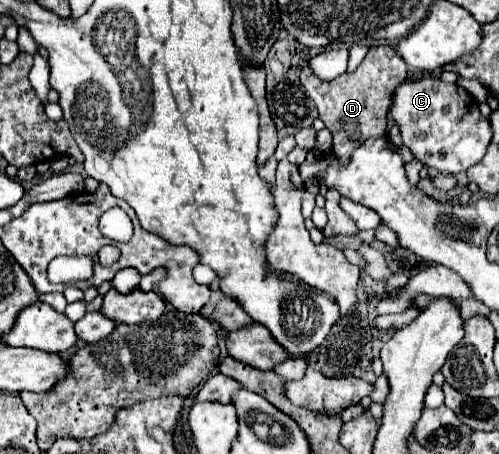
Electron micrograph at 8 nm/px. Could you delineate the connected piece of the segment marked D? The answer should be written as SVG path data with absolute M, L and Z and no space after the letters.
M373 45L361 65L351 73L343 73L331 81L321 81L319 77L315 77L309 63L305 63L299 79L309 97L315 101L319 109L319 119L333 135L335 155L339 155L341 161L349 161L351 149L361 145L361 141L373 135L387 135L385 101L389 101L389 89L393 89L393 85L401 85L401 81L407 79L407 65L397 57L397 53L393 53L391 45Z

